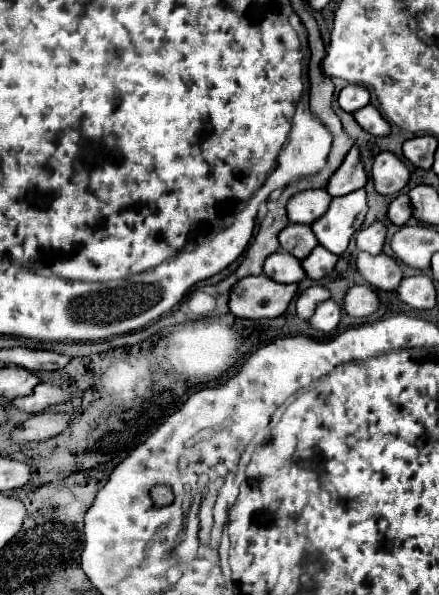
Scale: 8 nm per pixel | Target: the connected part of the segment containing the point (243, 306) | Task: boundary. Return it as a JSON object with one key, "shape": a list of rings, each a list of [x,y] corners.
{"shape":[[[247,276],[239,280],[229,292],[229,312],[237,318],[277,318],[281,316],[291,298],[297,292],[297,284],[279,284],[261,276]]]}

